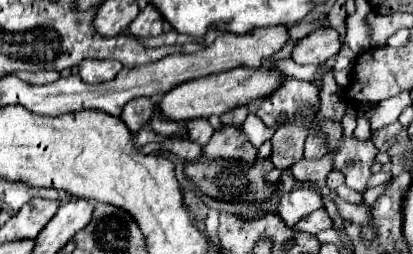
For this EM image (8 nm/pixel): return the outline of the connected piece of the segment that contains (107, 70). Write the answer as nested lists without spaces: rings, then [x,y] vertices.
[[[84,60],[84,64],[78,68],[78,74],[86,84],[100,84],[114,80],[120,70],[122,66],[116,60]]]

